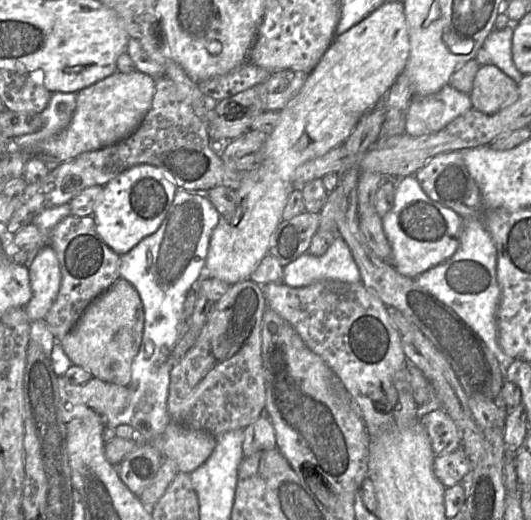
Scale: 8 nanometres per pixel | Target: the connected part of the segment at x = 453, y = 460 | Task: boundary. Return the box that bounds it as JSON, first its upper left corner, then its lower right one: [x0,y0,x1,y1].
[434,449,469,487]

